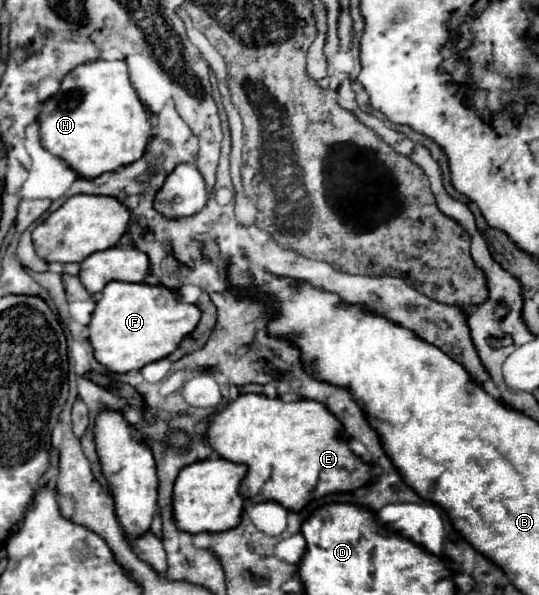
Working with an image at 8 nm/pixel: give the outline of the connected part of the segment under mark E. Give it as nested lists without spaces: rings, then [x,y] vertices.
[[[240,394],[208,422],[206,438],[222,458],[248,466],[240,482],[244,498],[280,502],[286,510],[300,512],[314,498],[350,492],[370,482],[370,466],[352,454],[348,442],[340,438],[340,430],[340,422],[320,402],[284,402],[262,394]]]

